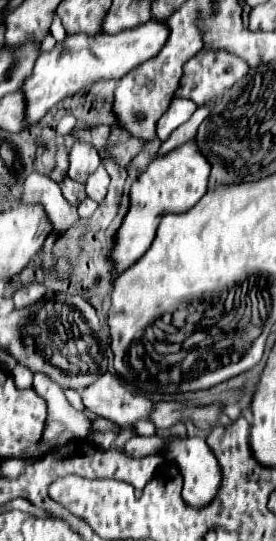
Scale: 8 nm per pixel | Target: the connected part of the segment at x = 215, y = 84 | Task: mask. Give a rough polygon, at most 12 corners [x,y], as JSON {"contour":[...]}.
{"contour":[[200,49],[174,97],[220,99],[246,73],[226,49]]}

